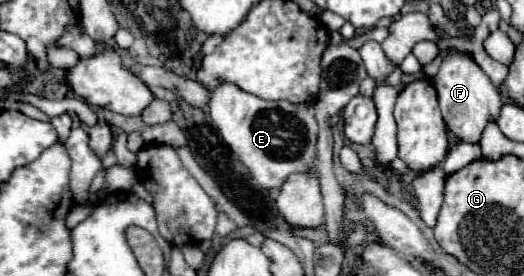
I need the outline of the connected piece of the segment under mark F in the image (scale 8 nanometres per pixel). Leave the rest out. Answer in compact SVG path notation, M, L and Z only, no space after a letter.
M451 52L445 54L435 78L437 78L435 88L439 96L439 108L447 128L457 136L457 140L479 144L485 126L499 118L499 108L503 106L495 84L491 84L489 76L469 56Z

